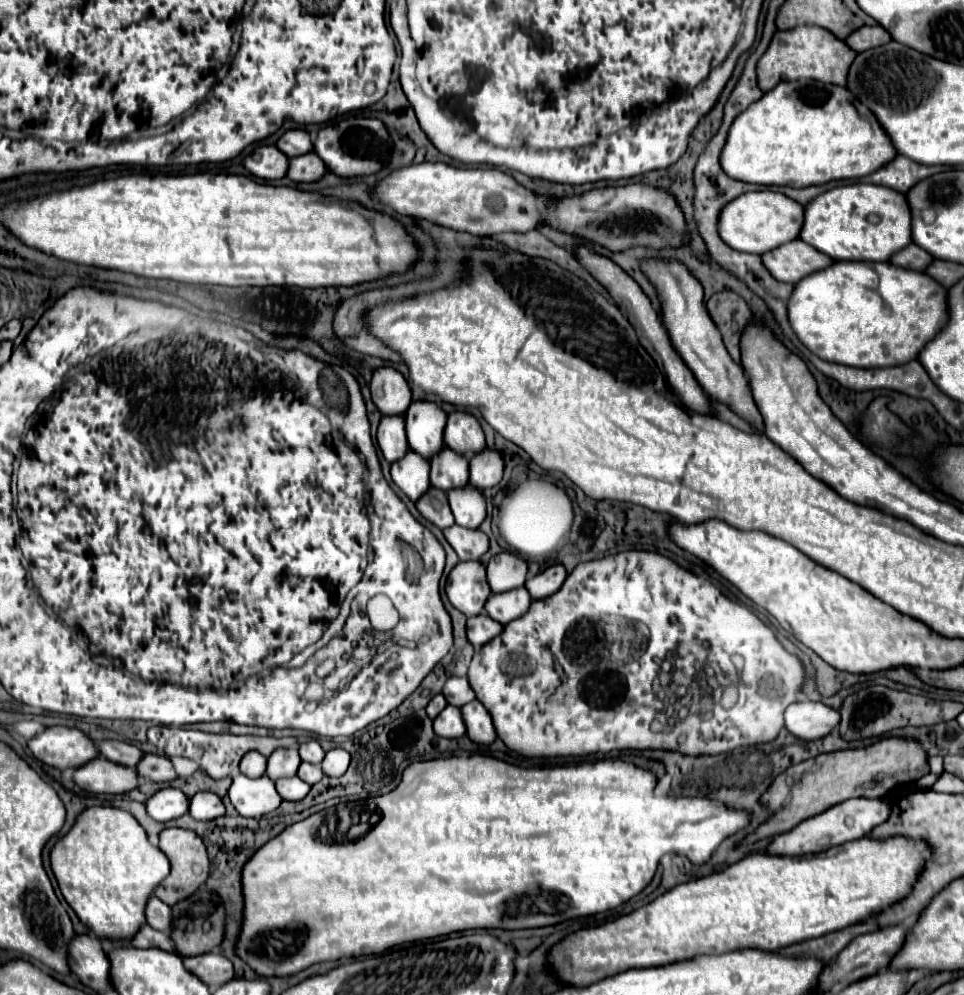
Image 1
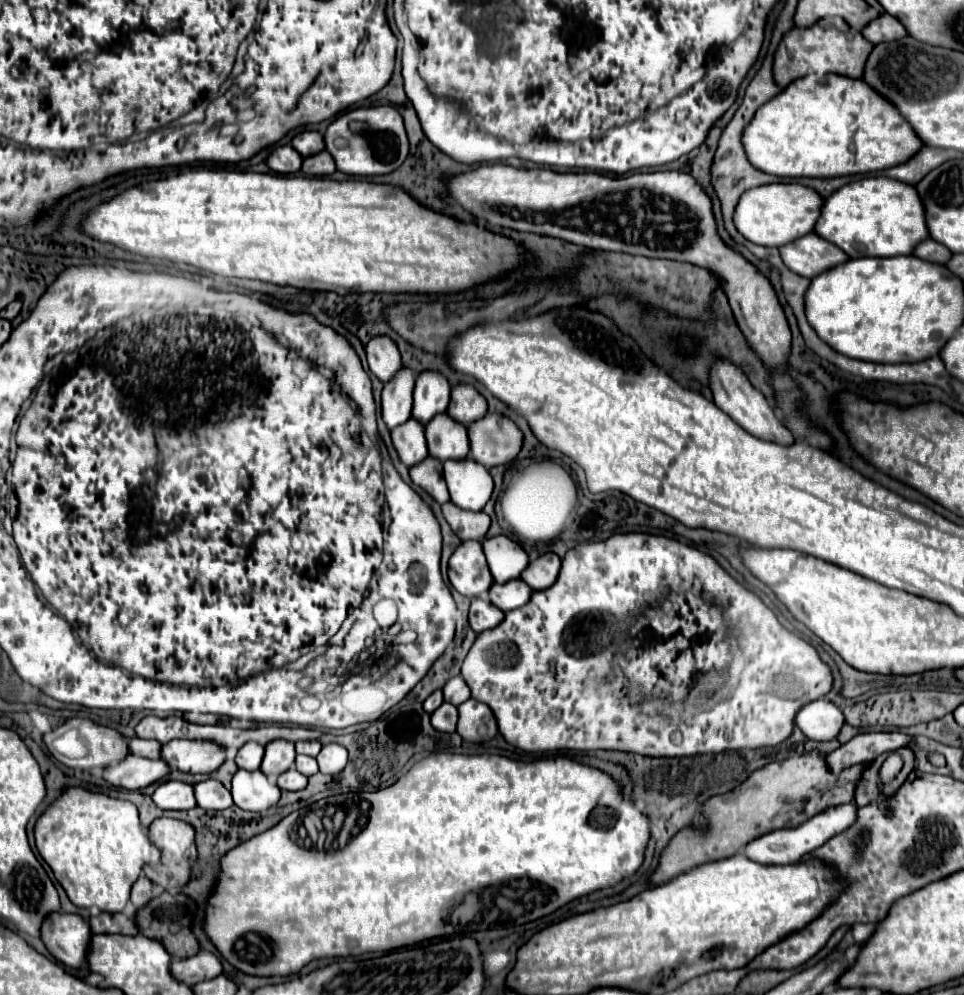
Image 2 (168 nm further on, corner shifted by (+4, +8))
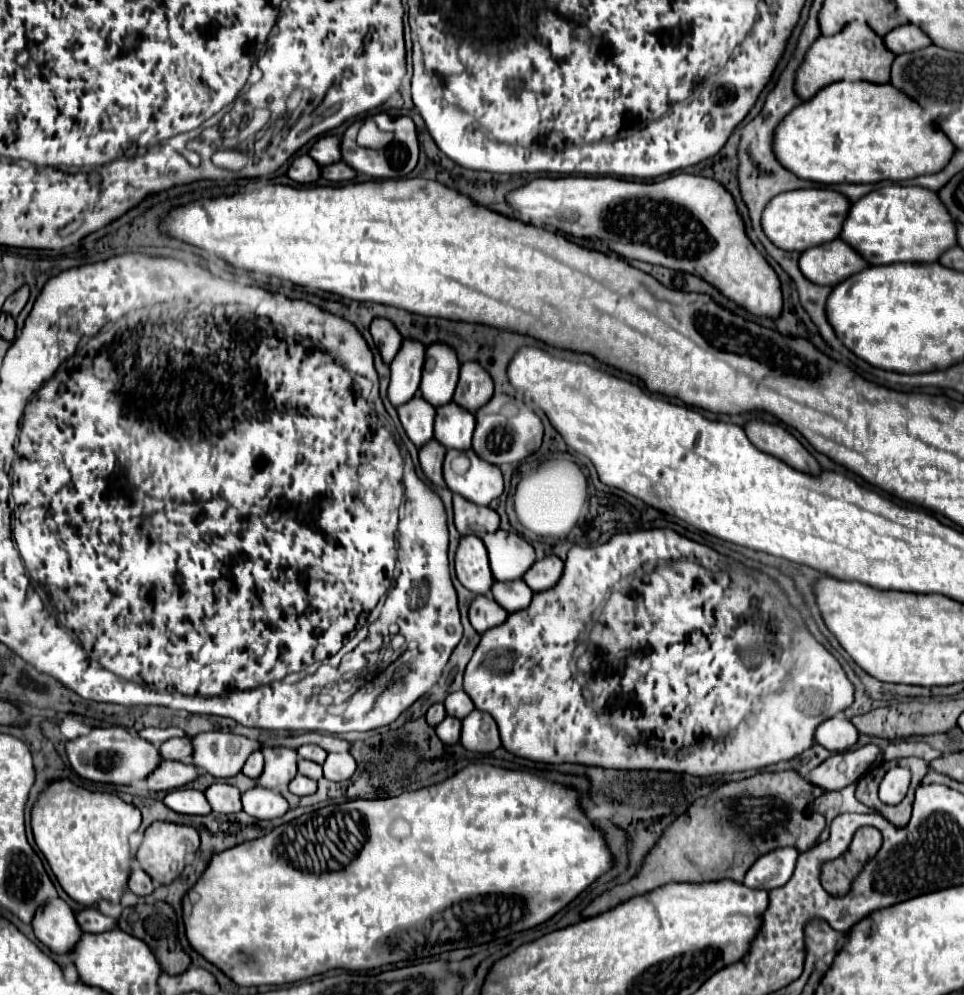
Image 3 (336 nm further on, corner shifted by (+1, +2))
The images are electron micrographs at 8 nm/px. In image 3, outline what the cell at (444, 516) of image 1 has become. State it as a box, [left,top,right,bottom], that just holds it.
[419,440,447,486]

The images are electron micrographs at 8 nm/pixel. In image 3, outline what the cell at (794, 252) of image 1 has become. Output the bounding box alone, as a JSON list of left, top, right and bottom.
[799,238,869,286]

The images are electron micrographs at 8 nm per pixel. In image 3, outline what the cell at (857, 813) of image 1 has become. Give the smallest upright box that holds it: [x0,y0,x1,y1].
[743,846,799,890]

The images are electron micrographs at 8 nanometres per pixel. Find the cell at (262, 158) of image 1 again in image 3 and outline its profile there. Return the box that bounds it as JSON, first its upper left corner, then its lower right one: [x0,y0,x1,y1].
[287,156,319,184]

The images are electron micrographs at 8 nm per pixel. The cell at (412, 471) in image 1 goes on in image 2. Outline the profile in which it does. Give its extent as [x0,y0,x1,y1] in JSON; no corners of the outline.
[392,420,428,468]

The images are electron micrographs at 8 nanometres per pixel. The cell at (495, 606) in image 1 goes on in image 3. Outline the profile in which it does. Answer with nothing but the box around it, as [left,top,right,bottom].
[491,580,533,614]

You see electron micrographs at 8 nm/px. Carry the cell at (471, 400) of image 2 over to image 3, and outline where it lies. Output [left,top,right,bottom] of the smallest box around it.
[453,362,493,414]

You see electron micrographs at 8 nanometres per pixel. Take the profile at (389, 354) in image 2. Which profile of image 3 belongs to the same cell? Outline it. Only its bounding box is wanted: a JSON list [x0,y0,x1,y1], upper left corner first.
[371,318,403,366]

